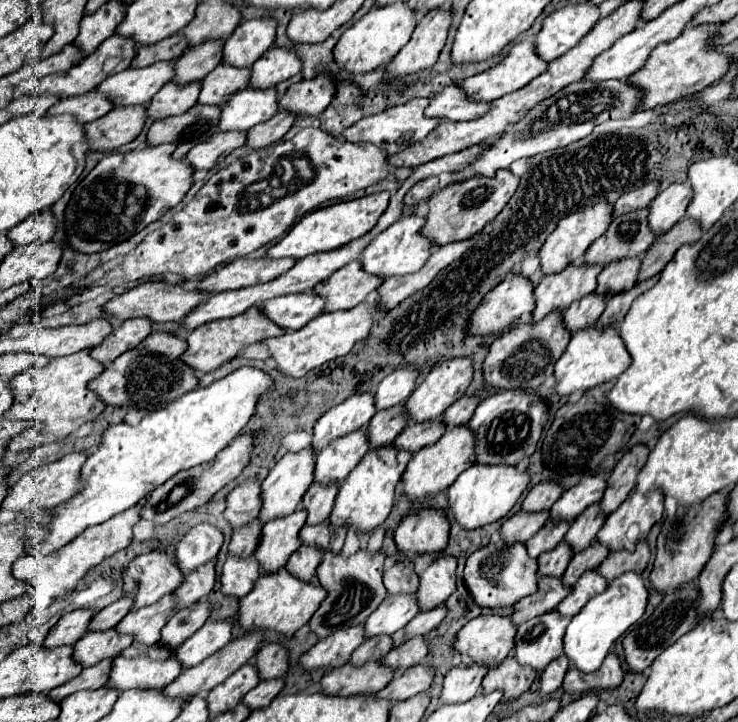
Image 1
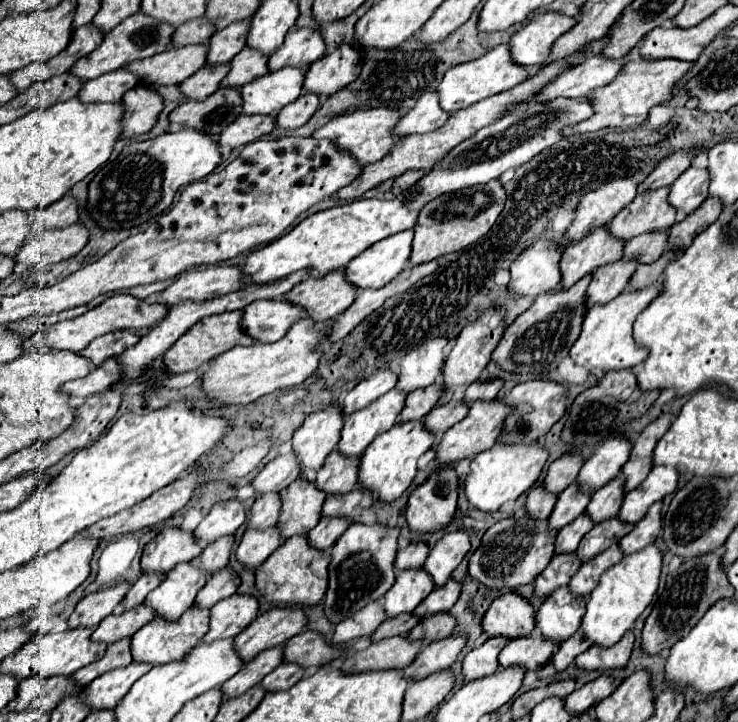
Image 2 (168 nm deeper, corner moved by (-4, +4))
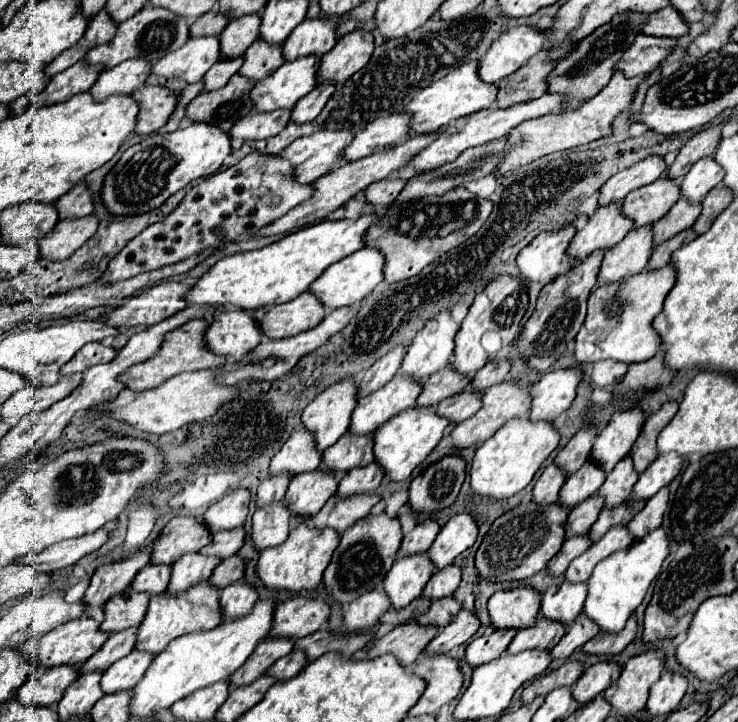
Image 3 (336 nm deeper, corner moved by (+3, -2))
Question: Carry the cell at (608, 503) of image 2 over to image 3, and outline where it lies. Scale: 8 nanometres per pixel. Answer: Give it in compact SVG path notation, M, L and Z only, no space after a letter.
M625 457L623 461L619 461L615 465L615 469L607 475L605 483L599 487L597 495L605 499L605 507L607 509L613 509L621 503L627 501L635 481L637 481L637 473L633 469L633 463L631 463L631 457Z

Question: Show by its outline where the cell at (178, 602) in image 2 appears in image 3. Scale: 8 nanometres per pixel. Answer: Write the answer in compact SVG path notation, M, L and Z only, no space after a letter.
M199 553L183 555L183 559L179 559L171 565L171 581L169 581L167 591L173 595L189 591L191 587L209 579L211 571L217 565L219 565L219 561L215 557L207 557L207 555L199 555Z

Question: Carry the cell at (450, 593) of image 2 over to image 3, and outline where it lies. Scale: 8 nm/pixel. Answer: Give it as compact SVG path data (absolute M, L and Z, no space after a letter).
M455 565L445 567L443 571L433 573L433 577L429 579L427 587L423 589L423 597L429 599L429 601L437 601L437 599L443 599L443 597L451 597L457 591L459 581L461 581L459 567L455 567Z

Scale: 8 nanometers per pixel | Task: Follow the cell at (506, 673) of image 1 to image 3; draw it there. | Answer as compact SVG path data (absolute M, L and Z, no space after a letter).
M537 619L533 627L517 631L517 635L513 637L505 653L515 655L521 651L529 651L529 649L545 651L547 647L551 649L553 645L557 645L563 635L565 635L565 629L559 627L559 623L543 623L543 619Z

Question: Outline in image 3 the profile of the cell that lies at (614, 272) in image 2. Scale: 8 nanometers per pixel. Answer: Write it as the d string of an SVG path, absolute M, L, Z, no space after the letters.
M639 227L629 231L627 239L623 239L619 247L605 251L597 283L609 285L641 273L647 267L651 255L651 241L651 227Z

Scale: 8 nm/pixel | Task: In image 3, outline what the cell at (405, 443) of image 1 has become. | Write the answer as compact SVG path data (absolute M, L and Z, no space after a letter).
M463 391L459 395L453 395L451 399L443 399L443 403L439 403L435 407L435 411L437 411L437 415L441 415L441 417L449 419L453 425L457 425L457 423L473 417L479 411L479 407L481 407L479 399L481 399L481 395L475 395L473 391Z

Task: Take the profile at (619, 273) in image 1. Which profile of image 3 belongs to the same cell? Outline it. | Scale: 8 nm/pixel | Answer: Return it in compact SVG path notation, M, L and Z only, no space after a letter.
M679 199L671 207L671 211L653 225L653 247L659 247L663 241L689 229L699 217L699 211L701 211L701 205L691 205L687 203L687 199Z

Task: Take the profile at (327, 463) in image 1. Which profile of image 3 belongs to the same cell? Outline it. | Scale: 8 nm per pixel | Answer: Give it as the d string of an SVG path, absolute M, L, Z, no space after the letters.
M395 375L385 387L357 401L347 433L371 435L373 431L377 431L379 425L413 407L419 395L419 387L421 383L411 383L411 379Z

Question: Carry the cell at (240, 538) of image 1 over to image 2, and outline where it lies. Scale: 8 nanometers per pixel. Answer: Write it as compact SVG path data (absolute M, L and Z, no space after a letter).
M268 493L268 495L258 497L252 505L252 517L248 519L248 527L266 529L270 525L276 525L280 507L282 507L280 495L276 495L276 493Z

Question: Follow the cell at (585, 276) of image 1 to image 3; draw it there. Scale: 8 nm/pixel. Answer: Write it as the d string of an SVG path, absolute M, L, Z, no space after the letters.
M619 203L599 207L587 219L587 225L575 233L567 249L567 255L577 265L597 249L607 251L615 247L631 231L631 227L633 227L631 219L623 219L623 215L619 215Z

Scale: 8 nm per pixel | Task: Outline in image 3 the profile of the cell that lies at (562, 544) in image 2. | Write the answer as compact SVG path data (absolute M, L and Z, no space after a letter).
M593 495L587 501L583 501L581 507L575 507L569 513L569 519L567 519L565 539L577 537L577 535L585 535L591 529L591 525L597 521L601 505L603 505L603 499L599 495Z

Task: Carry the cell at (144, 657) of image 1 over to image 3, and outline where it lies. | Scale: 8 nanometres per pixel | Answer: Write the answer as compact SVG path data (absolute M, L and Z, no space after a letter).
M209 581L199 583L199 587L193 587L191 591L183 593L183 595L167 595L167 593L155 595L155 597L151 597L149 611L147 611L143 623L137 627L135 649L147 651L151 655L159 655L161 651L165 651L165 647L173 639L177 639L181 635L197 633L197 631L211 631L219 623L221 623L219 591Z

